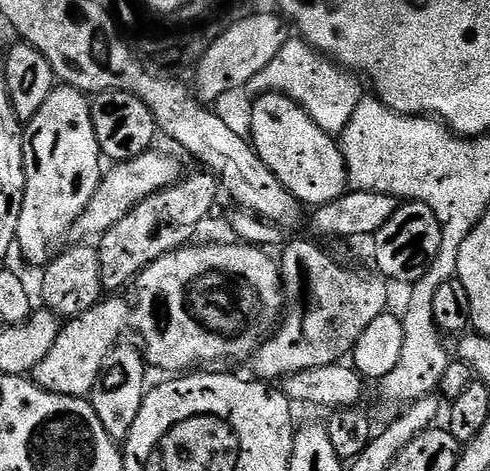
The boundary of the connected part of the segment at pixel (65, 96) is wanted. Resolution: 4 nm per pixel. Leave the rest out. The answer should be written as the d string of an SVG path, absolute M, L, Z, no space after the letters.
M68 85L54 86L52 93L43 101L39 113L25 125L23 141L23 161L27 164L27 197L23 201L23 213L19 216L19 233L16 250L36 269L44 268L53 256L62 250L68 236L79 217L87 209L95 189L99 189L103 178L101 146L95 137L93 108L86 92Z

